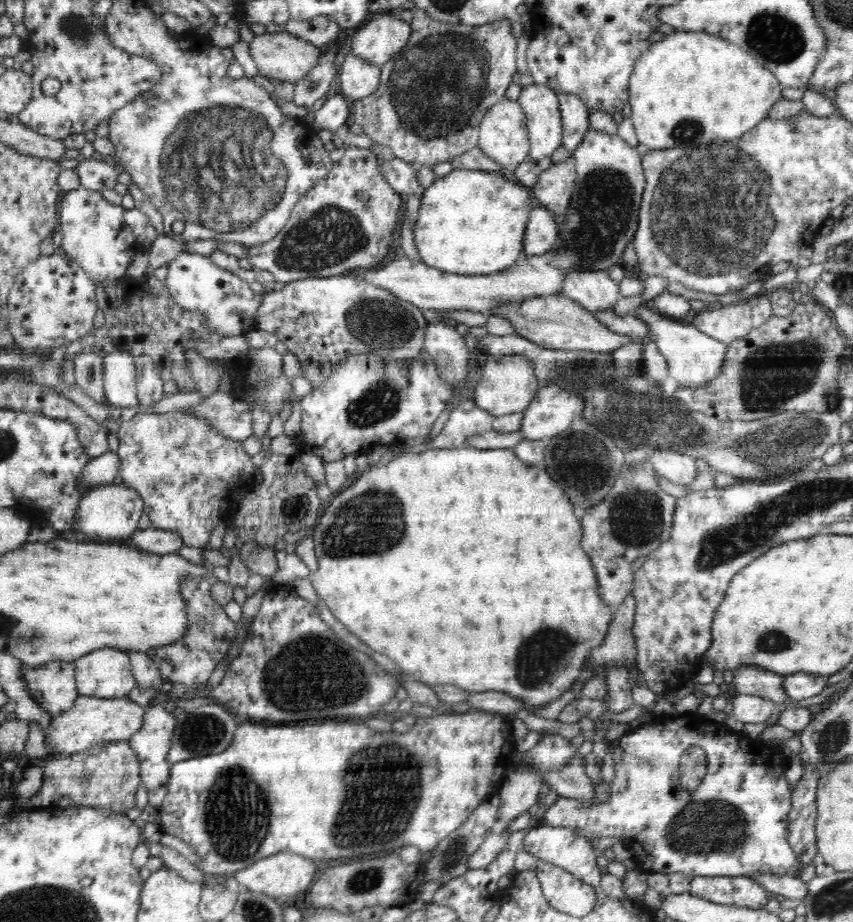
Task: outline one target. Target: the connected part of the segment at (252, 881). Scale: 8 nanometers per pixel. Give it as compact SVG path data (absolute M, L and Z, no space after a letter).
M284 851L276 855L267 856L255 864L236 872L233 876L242 888L252 892L262 892L282 902L291 902L302 890L306 890L316 874L317 861L306 858L294 852Z

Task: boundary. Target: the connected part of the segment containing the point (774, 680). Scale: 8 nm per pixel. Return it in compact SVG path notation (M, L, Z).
M748 665L733 672L733 682L738 694L752 694L766 700L791 705L783 687L783 675Z

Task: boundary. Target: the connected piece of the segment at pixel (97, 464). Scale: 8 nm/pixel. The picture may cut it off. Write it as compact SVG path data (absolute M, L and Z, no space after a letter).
M112 452L93 457L84 472L79 474L81 486L97 487L105 484L112 484L118 481L117 474L120 473L120 457Z

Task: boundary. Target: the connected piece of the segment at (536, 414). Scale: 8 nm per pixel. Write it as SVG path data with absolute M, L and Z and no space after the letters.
M548 383L546 388L539 388L532 403L523 412L524 418L520 426L520 435L526 440L548 440L551 436L560 434L563 430L570 428L572 420L582 414L585 403L582 396L573 393L572 389L566 389L560 383Z

